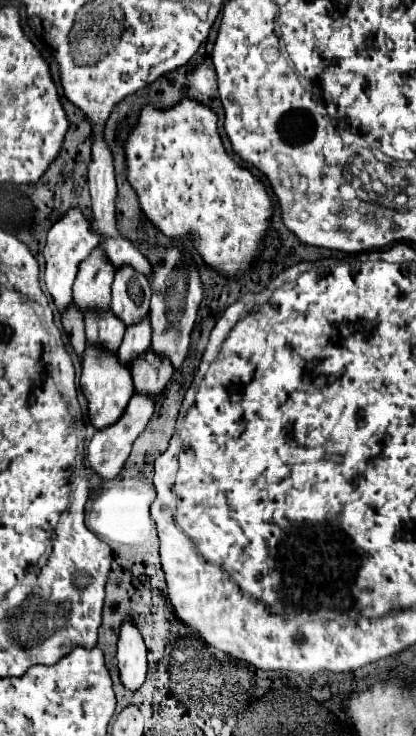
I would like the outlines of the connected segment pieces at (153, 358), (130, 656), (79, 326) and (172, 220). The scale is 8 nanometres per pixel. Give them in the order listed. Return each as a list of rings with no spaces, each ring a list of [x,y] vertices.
[[[153,347],[143,351],[131,361],[135,391],[147,391],[159,395],[173,375],[173,365],[165,355],[159,355]]]
[[[127,615],[119,629],[119,641],[117,641],[117,661],[119,661],[119,673],[121,683],[137,691],[141,683],[145,681],[147,673],[147,647],[143,641],[143,635],[131,615]]]
[[[71,303],[71,305],[67,307],[67,311],[65,311],[65,315],[61,317],[61,323],[63,323],[65,331],[67,331],[69,337],[71,337],[71,343],[73,343],[73,347],[75,347],[75,351],[77,351],[79,357],[81,357],[81,351],[85,349],[85,343],[87,343],[81,309],[79,309],[75,303]]]
[[[183,99],[179,105],[167,111],[145,107],[137,127],[133,127],[127,137],[125,157],[127,177],[139,197],[141,211],[163,235],[173,239],[189,237],[195,241],[205,263],[223,273],[249,269],[261,251],[261,241],[269,227],[267,219],[273,213],[273,205],[265,187],[225,153],[217,133],[217,117],[209,107],[203,107],[191,99]]]

